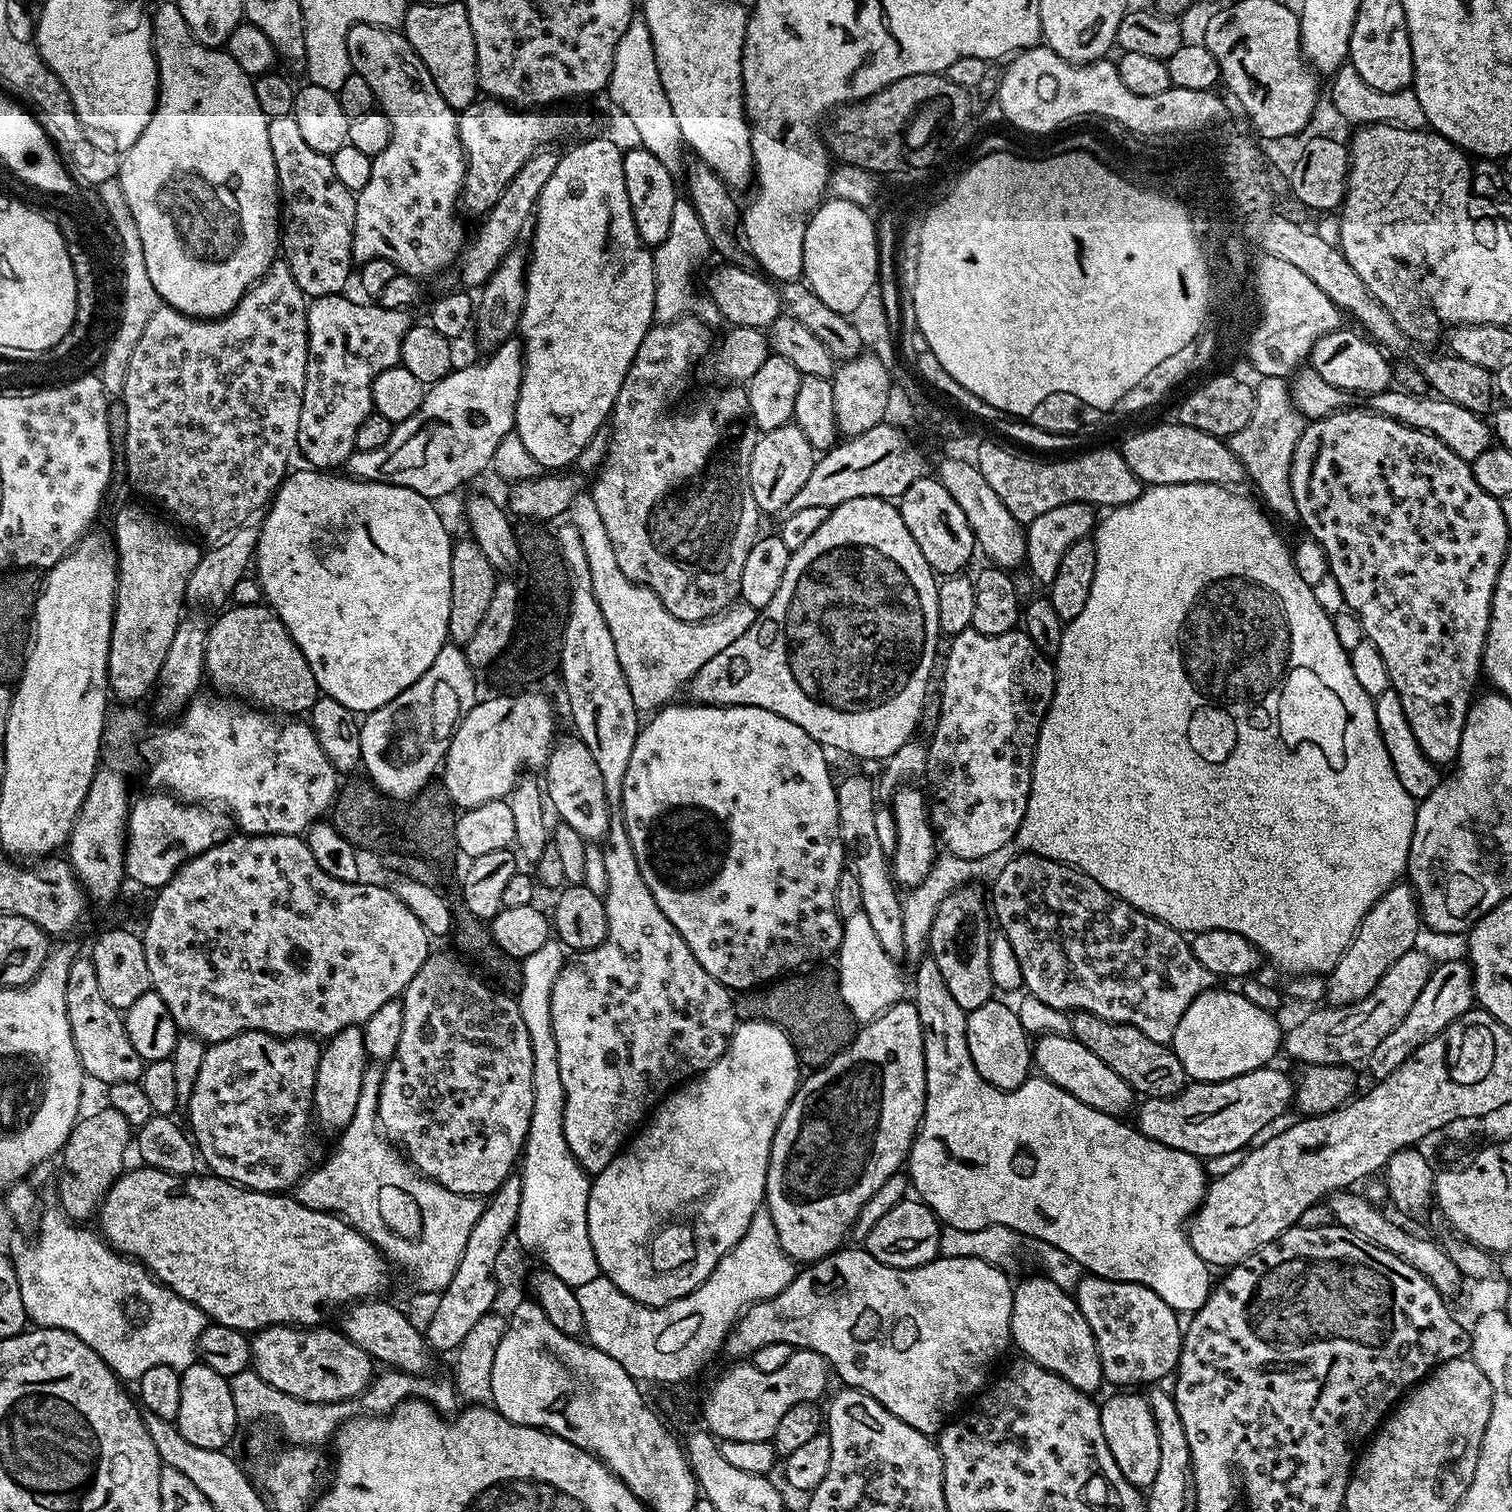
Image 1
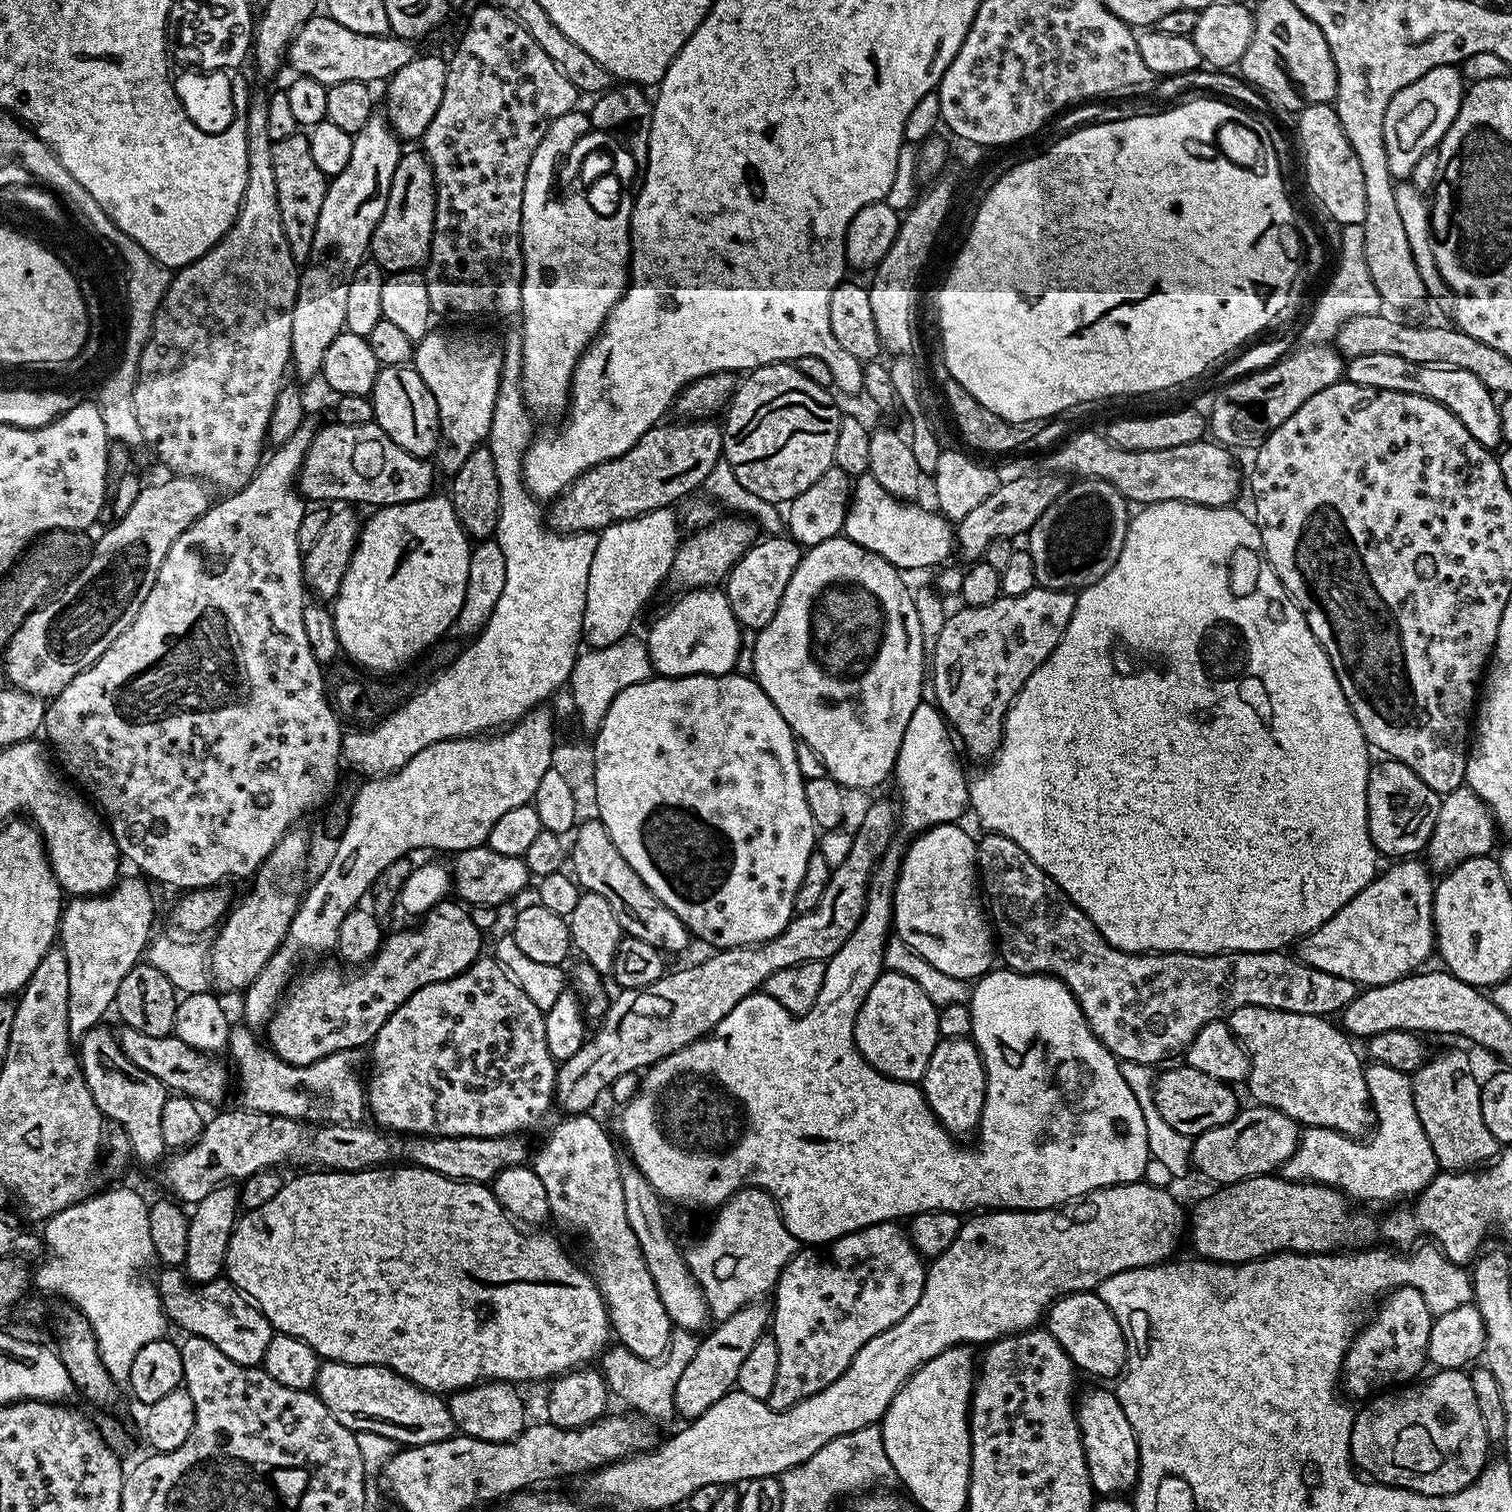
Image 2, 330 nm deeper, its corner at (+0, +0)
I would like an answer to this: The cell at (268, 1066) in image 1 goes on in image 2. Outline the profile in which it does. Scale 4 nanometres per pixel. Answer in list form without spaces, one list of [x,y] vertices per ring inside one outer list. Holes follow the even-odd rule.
[[[124,1026],[118,1032],[120,1045],[124,1052],[146,1074],[154,1074],[164,1083],[165,1089],[176,1094],[189,1096],[191,1100],[204,1104],[220,1104],[224,1100],[224,1091],[228,1088],[228,1072],[216,1061],[215,1055],[199,1052],[186,1042],[182,1042],[175,1034],[171,1036],[151,1036],[138,1030]]]

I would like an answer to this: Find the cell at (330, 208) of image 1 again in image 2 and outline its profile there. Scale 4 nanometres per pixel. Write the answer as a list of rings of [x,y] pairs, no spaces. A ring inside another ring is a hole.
[[[298,130],[290,138],[282,138],[272,145],[274,158],[274,182],[278,182],[278,210],[290,254],[297,262],[307,261],[314,246],[314,229],[318,226],[318,213],[322,211],[322,198],[326,198],[329,177],[318,170],[310,154],[310,142],[303,131]]]

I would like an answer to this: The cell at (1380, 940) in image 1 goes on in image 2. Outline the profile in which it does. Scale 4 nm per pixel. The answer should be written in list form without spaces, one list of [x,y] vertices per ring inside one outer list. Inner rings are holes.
[[[1461,786],[1453,792],[1443,793],[1440,809],[1438,810],[1438,822],[1434,822],[1434,830],[1428,839],[1426,849],[1426,864],[1433,872],[1447,874],[1453,868],[1457,868],[1464,860],[1471,856],[1486,856],[1493,850],[1492,843],[1498,837],[1498,829],[1493,821],[1491,812],[1485,804],[1476,797],[1475,792],[1467,786]]]

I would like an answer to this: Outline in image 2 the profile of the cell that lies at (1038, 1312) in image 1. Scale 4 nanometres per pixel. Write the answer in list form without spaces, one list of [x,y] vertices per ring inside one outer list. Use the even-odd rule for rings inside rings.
[[[1092,1388],[1079,1393],[1076,1404],[1076,1421],[1080,1427],[1080,1437],[1084,1443],[1084,1453],[1088,1463],[1088,1477],[1093,1493],[1104,1498],[1112,1498],[1131,1489],[1140,1474],[1140,1451],[1134,1430],[1118,1402],[1115,1391]]]

